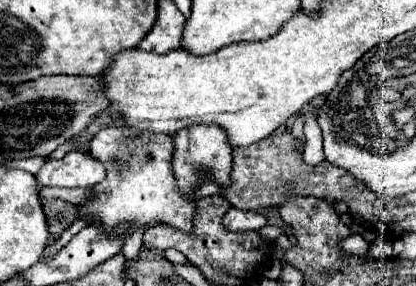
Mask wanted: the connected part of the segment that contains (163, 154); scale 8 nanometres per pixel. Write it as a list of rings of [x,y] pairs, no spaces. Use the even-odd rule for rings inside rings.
[[[114,122],[99,131],[90,141],[89,153],[105,164],[107,178],[95,186],[95,200],[79,206],[81,218],[95,216],[95,222],[101,222],[105,230],[113,230],[113,226],[127,220],[131,222],[129,234],[145,224],[155,224],[157,220],[179,230],[193,228],[195,202],[181,202],[177,186],[173,186],[173,174],[169,174],[173,138],[155,134],[141,136],[137,130],[129,130],[127,124]],[[129,134],[135,138],[129,138]]]

